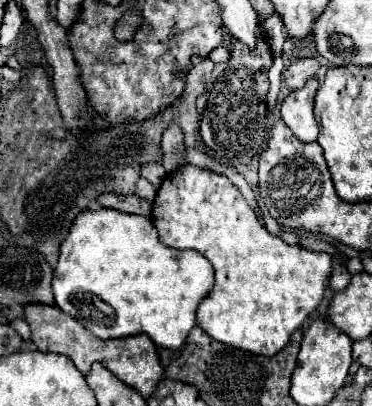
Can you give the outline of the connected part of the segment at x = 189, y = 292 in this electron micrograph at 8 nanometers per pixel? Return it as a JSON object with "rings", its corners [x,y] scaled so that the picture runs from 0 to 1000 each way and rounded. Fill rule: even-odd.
{"rings":[[[269,512],[258,522],[231,517],[226,527],[210,527],[204,532],[204,547],[194,552],[194,567],[183,571],[183,586],[161,606],[156,650],[145,660],[145,685],[140,685],[140,714],[145,714],[151,754],[167,768],[188,773],[199,788],[210,788],[253,828],[263,828],[274,837],[290,837],[290,833],[333,833],[333,828],[360,828],[360,823],[398,823],[419,852],[457,857],[457,862],[484,857],[495,847],[505,818],[527,803],[527,759],[532,759],[538,739],[559,729],[559,719],[570,714],[570,700],[575,700],[575,660],[570,660],[570,650],[543,626],[532,626],[522,616],[468,616],[468,611],[452,611],[452,606],[430,601],[425,576],[419,576],[419,562],[414,562],[414,552],[398,537],[366,532],[366,527],[317,522],[306,512]]]}

